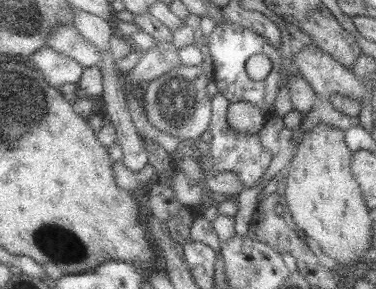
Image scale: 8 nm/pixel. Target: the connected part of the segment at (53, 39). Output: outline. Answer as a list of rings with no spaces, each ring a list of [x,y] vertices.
[[[59,24],[47,38],[46,47],[52,48],[60,54],[74,57],[84,68],[98,66],[103,52],[89,40],[86,40],[78,29],[69,24]]]

